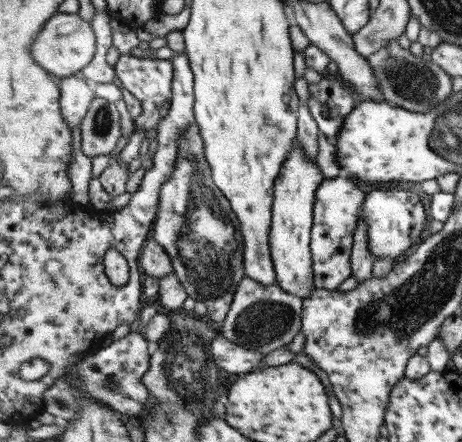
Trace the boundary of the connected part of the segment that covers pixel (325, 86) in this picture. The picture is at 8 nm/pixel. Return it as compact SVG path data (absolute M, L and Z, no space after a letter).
M326 75L320 83L310 83L309 108L314 119L319 123L319 130L325 134L330 141L336 139L344 125L346 116L356 108L356 90L353 85L345 81L340 75Z

